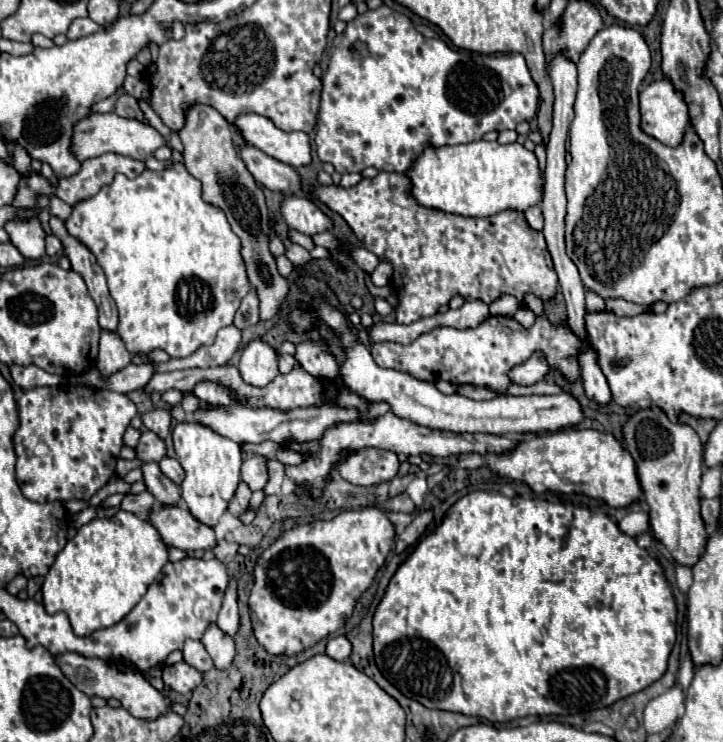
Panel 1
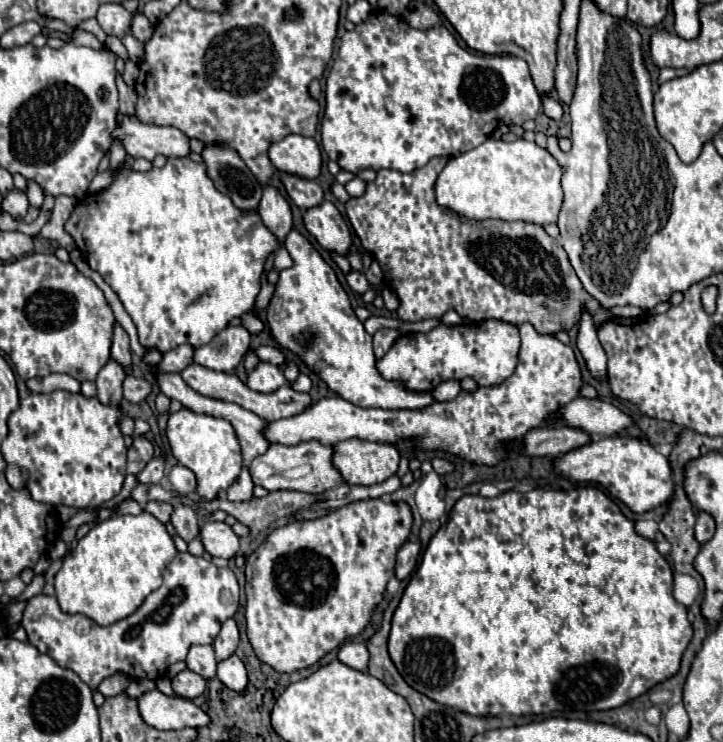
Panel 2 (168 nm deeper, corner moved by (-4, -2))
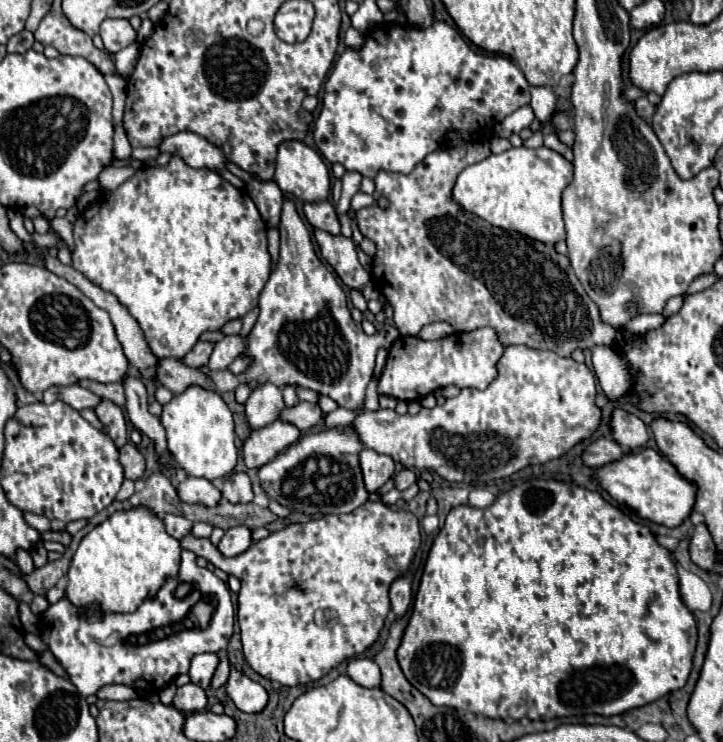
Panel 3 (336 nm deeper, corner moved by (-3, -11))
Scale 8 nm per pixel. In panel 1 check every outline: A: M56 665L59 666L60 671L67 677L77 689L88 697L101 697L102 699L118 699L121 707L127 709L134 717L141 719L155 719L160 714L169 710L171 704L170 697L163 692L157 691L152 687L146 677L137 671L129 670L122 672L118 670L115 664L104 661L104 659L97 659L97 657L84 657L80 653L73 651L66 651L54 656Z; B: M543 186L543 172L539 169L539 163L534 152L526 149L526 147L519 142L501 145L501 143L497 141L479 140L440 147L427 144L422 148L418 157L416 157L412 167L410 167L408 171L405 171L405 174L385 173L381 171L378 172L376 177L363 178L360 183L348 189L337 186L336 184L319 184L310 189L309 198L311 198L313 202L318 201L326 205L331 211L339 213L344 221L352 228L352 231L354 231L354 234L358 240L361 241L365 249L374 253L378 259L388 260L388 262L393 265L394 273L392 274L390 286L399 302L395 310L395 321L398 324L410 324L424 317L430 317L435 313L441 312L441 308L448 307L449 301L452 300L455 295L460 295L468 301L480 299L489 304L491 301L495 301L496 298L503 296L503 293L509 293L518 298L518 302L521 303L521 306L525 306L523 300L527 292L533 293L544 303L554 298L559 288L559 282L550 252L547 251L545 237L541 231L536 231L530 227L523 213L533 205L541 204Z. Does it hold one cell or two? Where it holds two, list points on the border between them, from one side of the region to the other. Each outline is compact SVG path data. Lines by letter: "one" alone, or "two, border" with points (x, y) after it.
A: one
B: two, border (405, 174), (409, 193), (424, 206), (464, 216), (488, 216), (506, 208), (522, 212)

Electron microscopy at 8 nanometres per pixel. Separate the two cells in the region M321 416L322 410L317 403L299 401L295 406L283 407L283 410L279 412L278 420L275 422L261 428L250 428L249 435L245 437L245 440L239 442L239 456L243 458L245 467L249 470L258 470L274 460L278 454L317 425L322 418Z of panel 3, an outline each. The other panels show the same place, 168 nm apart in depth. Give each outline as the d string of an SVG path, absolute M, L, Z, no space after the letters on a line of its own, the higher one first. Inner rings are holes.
M299 401L295 406L283 407L283 410L279 412L278 420L293 424L299 430L307 433L320 422L321 416L322 410L317 403Z
M275 420L261 428L250 428L249 435L239 442L239 456L249 470L258 470L294 444L303 434L293 424L281 420Z

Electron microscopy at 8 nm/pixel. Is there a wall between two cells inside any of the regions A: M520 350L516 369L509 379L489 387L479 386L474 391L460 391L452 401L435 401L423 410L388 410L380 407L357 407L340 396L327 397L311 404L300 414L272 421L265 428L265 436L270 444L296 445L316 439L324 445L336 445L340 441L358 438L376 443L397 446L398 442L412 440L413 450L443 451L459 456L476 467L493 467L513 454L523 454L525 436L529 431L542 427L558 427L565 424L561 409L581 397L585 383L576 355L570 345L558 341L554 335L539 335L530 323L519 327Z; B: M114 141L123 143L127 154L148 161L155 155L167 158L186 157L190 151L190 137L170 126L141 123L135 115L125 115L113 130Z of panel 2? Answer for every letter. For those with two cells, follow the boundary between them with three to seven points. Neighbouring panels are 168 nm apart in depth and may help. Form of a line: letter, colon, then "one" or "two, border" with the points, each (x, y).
A: one
B: one

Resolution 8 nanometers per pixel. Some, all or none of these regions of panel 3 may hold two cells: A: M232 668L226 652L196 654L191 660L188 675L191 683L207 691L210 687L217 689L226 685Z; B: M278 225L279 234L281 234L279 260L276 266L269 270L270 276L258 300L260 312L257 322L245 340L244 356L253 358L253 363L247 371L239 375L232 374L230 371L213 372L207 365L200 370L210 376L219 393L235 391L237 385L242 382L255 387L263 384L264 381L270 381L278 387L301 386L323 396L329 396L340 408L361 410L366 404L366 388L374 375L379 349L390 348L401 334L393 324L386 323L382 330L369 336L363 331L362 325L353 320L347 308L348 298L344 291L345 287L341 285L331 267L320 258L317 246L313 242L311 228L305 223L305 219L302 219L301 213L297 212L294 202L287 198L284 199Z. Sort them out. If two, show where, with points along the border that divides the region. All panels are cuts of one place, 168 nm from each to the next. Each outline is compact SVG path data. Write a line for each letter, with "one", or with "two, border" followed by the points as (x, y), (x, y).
A: two, border (219, 654), (214, 670), (210, 686)
B: one

